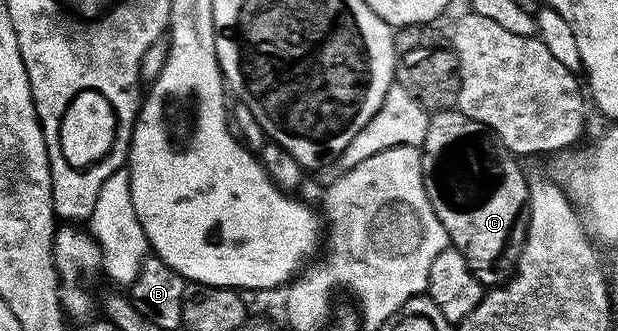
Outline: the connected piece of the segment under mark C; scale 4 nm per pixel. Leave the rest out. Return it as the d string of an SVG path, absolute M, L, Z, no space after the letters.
M446 110L432 113L427 126L427 138L422 142L420 149L421 165L423 166L423 186L427 190L427 198L435 210L439 222L443 222L443 230L447 230L450 245L457 248L459 254L463 254L463 258L467 258L467 266L471 266L475 278L482 286L496 286L505 283L517 271L517 260L521 257L521 251L525 245L525 235L529 229L529 186L531 180L530 177L525 177L524 170L517 165L520 164L518 157L501 145L500 140L494 136L490 128L475 122L475 118L467 118L464 110Z

